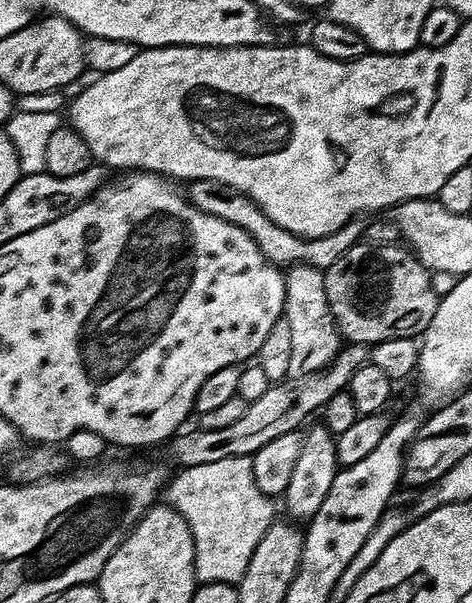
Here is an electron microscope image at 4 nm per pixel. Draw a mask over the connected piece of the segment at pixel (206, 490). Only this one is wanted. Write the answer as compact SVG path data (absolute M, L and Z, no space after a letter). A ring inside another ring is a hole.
M252 457L222 458L219 462L180 468L177 473L167 481L166 500L190 526L197 581L239 585L258 542L262 542L262 534L278 516L273 497L262 494L258 482L254 482Z

